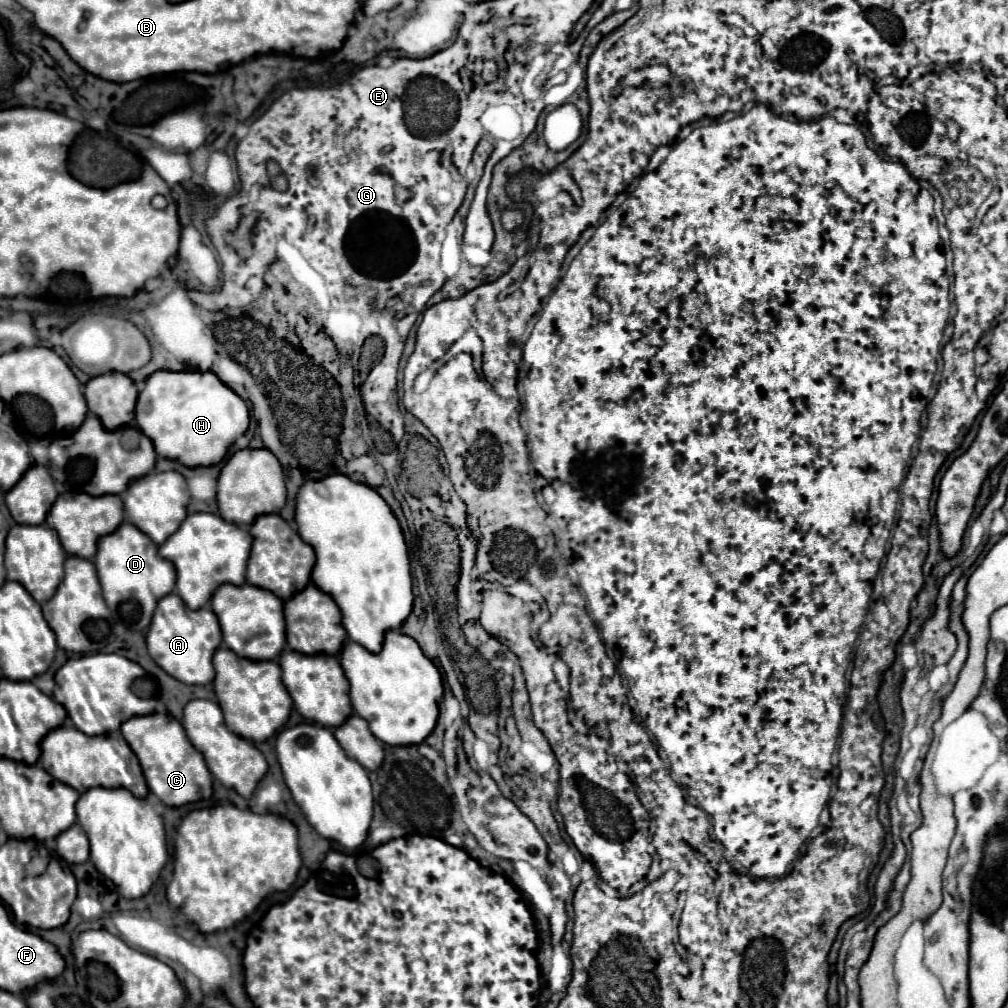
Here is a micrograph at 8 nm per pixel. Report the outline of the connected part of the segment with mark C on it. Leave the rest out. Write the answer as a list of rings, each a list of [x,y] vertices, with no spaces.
[[[152,713],[132,717],[122,723],[122,735],[130,749],[138,755],[150,791],[168,807],[182,807],[200,799],[212,797],[212,775],[204,765],[204,757],[192,749],[184,727],[168,713]]]

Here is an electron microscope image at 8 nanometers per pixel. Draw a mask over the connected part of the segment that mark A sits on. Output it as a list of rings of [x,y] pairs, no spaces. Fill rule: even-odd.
[[[176,593],[162,597],[152,617],[152,625],[146,633],[146,643],[150,657],[174,679],[186,685],[206,685],[214,681],[212,655],[222,643],[222,637],[220,637],[220,623],[216,621],[216,615],[212,613],[210,607],[192,611],[184,605],[184,601]]]

